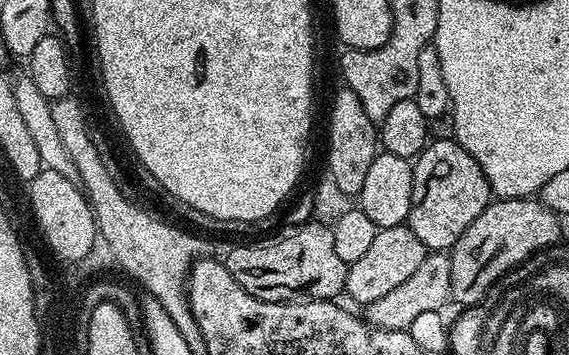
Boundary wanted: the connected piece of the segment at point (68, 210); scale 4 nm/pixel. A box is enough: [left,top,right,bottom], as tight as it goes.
[29,167,97,262]

